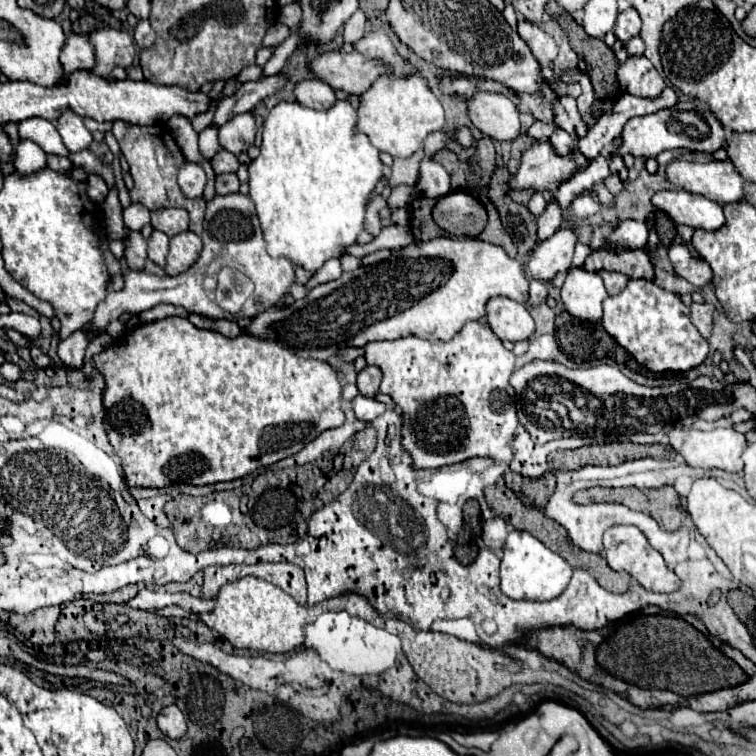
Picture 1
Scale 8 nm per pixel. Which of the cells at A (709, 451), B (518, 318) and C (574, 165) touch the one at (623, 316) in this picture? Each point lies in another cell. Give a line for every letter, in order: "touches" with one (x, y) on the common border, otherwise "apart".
A: apart
B: apart
C: apart

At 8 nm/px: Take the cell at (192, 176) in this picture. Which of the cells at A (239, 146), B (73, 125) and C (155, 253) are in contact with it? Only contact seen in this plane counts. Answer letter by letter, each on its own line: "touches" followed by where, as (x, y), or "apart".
A: apart
B: apart
C: apart

